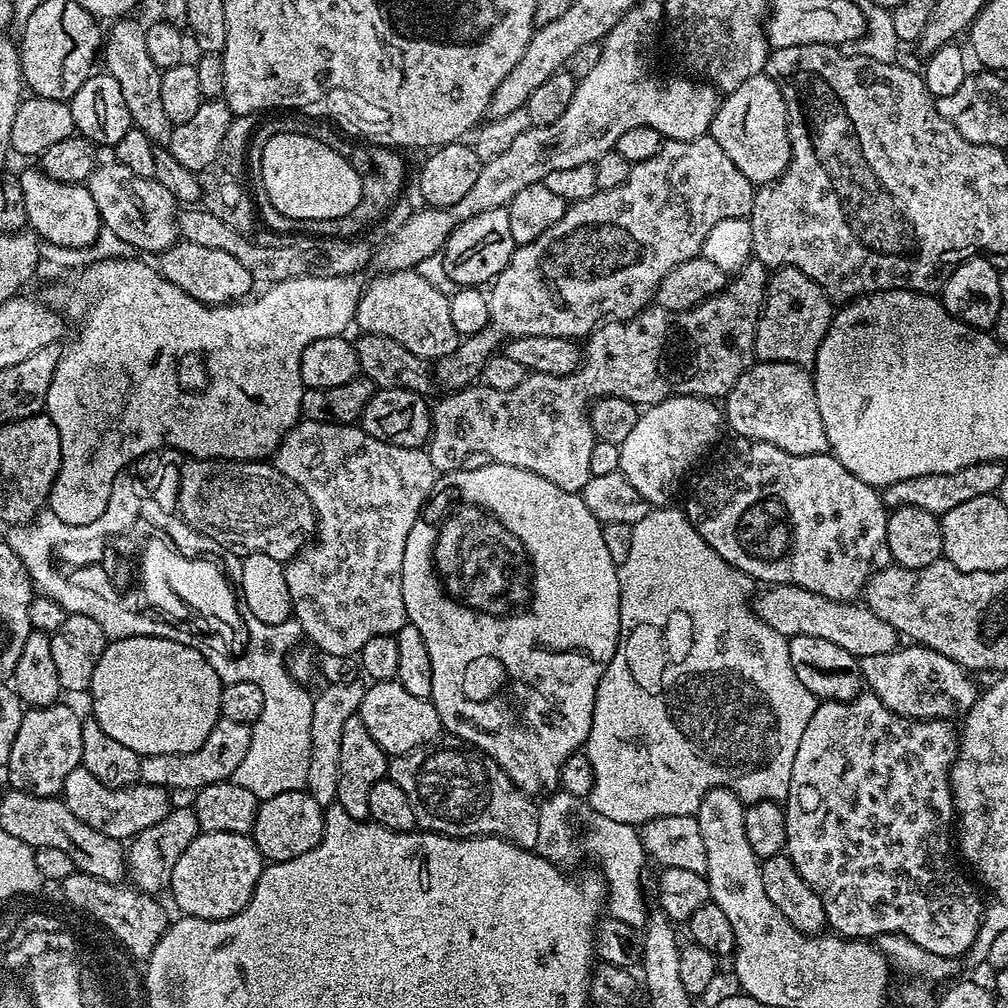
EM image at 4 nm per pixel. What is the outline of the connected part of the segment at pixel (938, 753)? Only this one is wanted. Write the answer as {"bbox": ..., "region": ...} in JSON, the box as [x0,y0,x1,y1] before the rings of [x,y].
{"bbox":[783,691,985,958],"region":[[[861,691],[852,700],[826,700],[817,703],[806,730],[798,741],[798,754],[794,754],[794,766],[790,770],[790,786],[783,805],[786,818],[786,854],[794,862],[798,874],[822,898],[822,910],[826,910],[827,927],[844,938],[879,938],[882,936],[905,936],[922,950],[939,956],[960,958],[972,947],[978,934],[980,919],[984,917],[985,901],[980,901],[981,889],[971,884],[948,857],[948,823],[954,820],[952,807],[952,764],[958,751],[957,729],[946,720],[911,720],[899,716],[879,700],[873,692]]]}

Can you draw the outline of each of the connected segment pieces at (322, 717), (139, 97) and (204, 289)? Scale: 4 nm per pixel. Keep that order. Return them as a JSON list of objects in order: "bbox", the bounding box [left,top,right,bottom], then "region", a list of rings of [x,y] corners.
[{"bbox":[306,679,365,806],"region":[[[359,679],[338,682],[321,687],[321,692],[313,699],[314,718],[310,718],[310,774],[306,774],[307,791],[321,806],[336,804],[338,790],[338,753],[342,746],[342,726],[346,726],[351,716],[359,713],[364,697],[365,685]]]},{"bbox":[102,18,174,146],"region":[[[117,18],[111,21],[109,30],[102,40],[102,64],[106,67],[107,75],[114,78],[114,82],[118,82],[122,94],[126,97],[126,110],[130,110],[130,118],[135,127],[143,130],[145,134],[152,139],[153,145],[167,146],[170,142],[170,134],[174,125],[170,122],[170,118],[166,118],[166,110],[162,110],[162,78],[160,77],[162,69],[154,66],[154,58],[150,58],[150,54],[146,54],[146,34],[144,33],[145,25],[139,24],[133,18]]]},{"bbox":[158,239,254,305],"region":[[[177,239],[165,252],[159,253],[158,271],[167,280],[174,282],[190,298],[203,304],[218,305],[240,302],[253,291],[254,282],[250,273],[230,254],[222,250],[210,250],[206,246],[197,246],[189,240]]]}]

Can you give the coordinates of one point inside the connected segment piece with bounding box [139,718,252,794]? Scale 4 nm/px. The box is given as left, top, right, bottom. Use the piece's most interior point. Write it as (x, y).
(218, 757)

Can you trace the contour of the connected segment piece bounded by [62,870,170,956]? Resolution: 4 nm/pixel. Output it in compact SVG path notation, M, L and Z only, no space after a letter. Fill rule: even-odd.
M74 870L64 879L62 888L70 907L77 908L89 921L104 928L116 942L126 949L139 953L140 956L154 950L158 938L170 923L170 915L168 916L167 910L156 901L159 899L155 895L138 892L123 883L109 884L105 880Z

